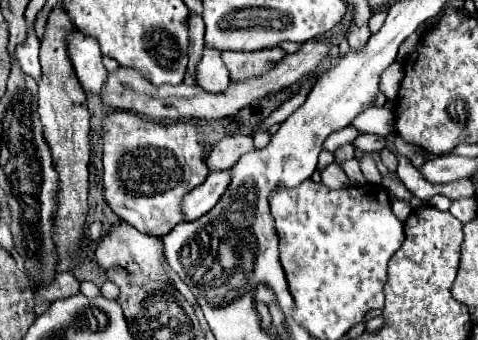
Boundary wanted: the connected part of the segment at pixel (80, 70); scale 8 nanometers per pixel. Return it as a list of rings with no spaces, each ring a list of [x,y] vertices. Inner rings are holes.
[[[75,30],[69,36],[69,56],[77,78],[85,92],[101,94],[101,88],[107,80],[107,70],[101,62],[101,50],[95,38],[85,36],[83,32]]]

